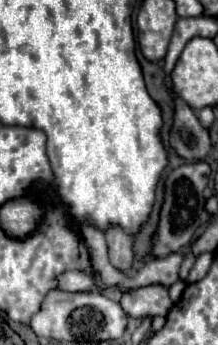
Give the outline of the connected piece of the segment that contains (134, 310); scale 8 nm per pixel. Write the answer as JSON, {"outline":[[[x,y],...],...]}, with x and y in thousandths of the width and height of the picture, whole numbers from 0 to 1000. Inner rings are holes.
{"outline":[[[665,826],[638,838],[573,843],[555,861],[555,890],[592,907],[592,919],[665,919],[665,913],[766,913],[794,872],[775,867],[766,838],[739,826]]]}

